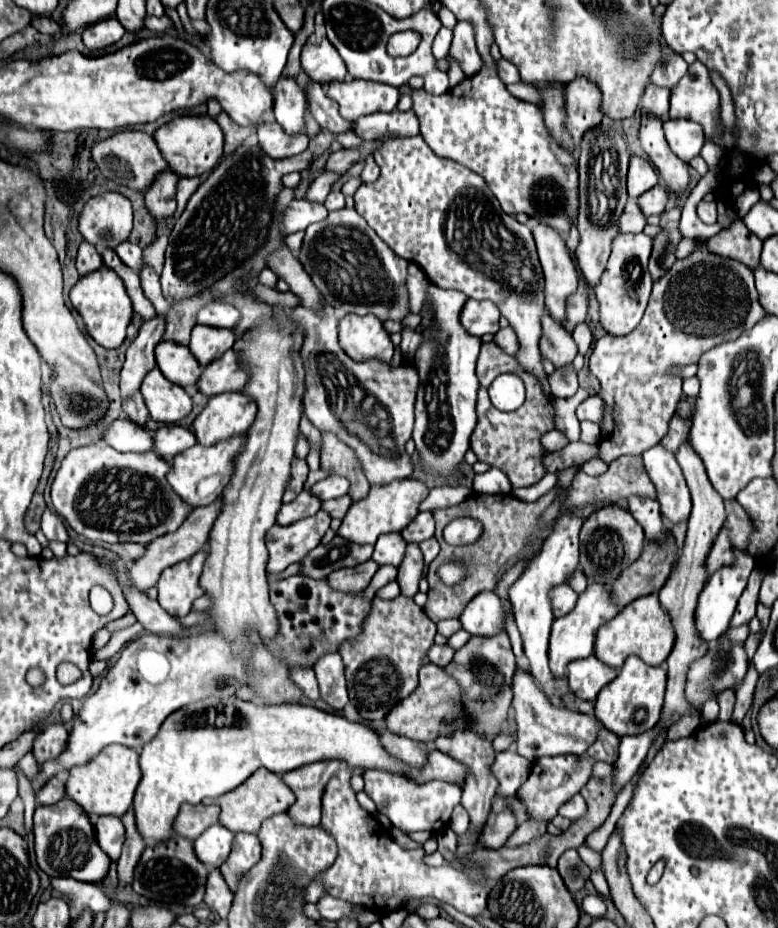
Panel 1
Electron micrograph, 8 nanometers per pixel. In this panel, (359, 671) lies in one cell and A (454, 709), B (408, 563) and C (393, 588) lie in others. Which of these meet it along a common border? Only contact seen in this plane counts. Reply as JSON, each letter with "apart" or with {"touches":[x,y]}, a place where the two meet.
{"A":{"touches":[410,693]},"B":{"touches":[406,596]},"C":{"touches":[387,599]}}

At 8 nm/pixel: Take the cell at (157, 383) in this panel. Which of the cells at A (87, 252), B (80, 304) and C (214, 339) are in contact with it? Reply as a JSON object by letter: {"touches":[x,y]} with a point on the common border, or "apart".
{"A":"apart","B":"apart","C":"apart"}

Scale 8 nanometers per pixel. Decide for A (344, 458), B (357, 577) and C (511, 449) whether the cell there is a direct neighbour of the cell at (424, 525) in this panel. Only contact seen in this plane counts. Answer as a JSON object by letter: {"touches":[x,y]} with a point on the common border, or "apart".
{"A":"apart","B":"apart","C":"apart"}

